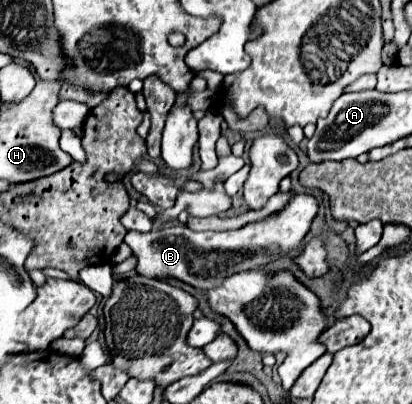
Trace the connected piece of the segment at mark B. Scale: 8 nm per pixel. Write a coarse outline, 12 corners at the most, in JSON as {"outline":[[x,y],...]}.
{"outline":[[296,195],[234,231],[127,233],[136,273],[214,289],[298,249],[318,211]]}

